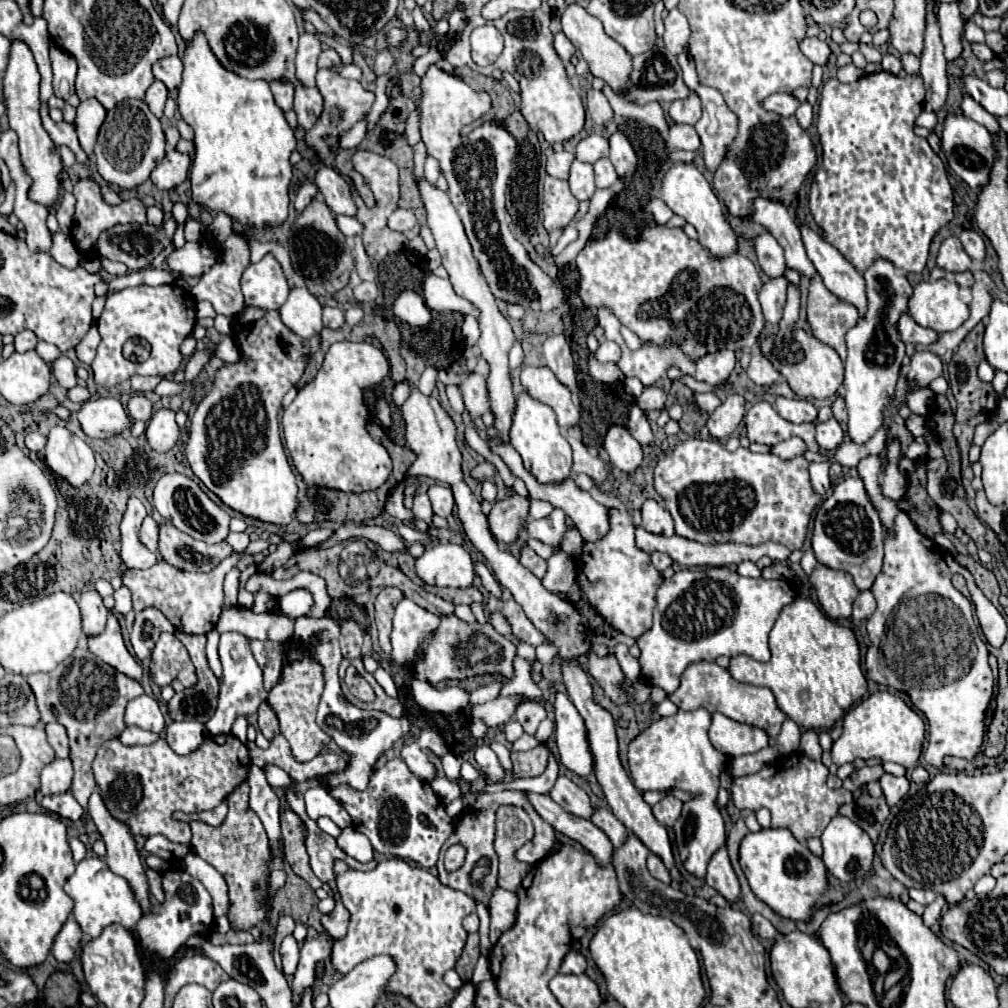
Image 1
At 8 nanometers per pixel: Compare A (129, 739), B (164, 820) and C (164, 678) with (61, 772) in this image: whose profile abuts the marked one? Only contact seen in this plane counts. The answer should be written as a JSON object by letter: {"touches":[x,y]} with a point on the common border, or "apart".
{"A":"apart","B":"apart","C":"apart"}

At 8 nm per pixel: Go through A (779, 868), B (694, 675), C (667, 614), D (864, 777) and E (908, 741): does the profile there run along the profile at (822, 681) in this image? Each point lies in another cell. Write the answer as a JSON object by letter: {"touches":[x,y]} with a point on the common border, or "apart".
{"A":"apart","B":{"touches":[760,686]},"C":{"touches":[768,637]},"D":"apart","E":{"touches":[851,706]}}

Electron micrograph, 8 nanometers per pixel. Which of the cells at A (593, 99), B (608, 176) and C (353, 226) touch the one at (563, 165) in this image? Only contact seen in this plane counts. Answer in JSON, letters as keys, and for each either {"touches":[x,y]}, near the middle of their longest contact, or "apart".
{"A":"apart","B":"apart","C":"apart"}

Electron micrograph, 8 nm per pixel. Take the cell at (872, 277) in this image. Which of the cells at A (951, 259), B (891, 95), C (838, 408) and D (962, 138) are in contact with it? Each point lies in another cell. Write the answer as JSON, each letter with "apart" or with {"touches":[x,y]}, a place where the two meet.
{"A":"apart","B":{"touches":[887,261]},"C":{"touches":[846,411]},"D":"apart"}

